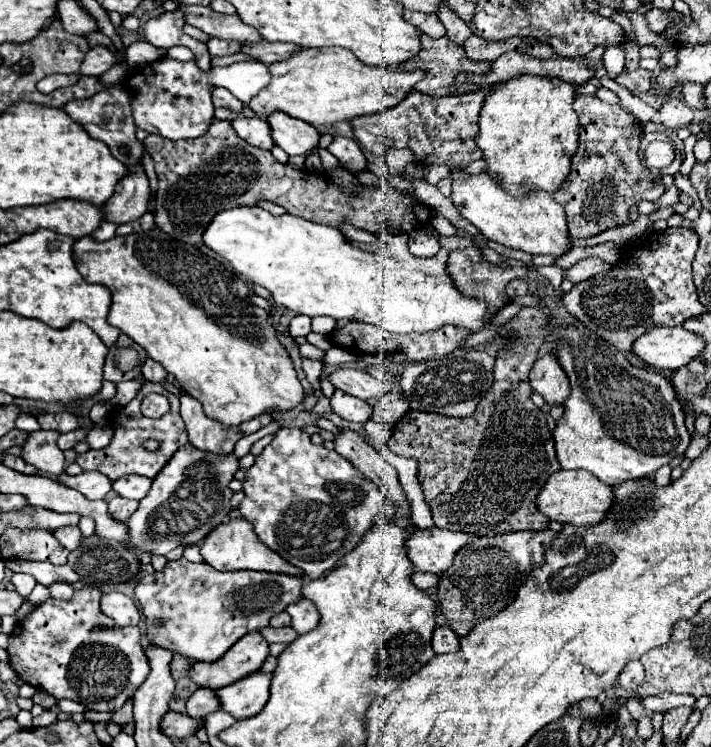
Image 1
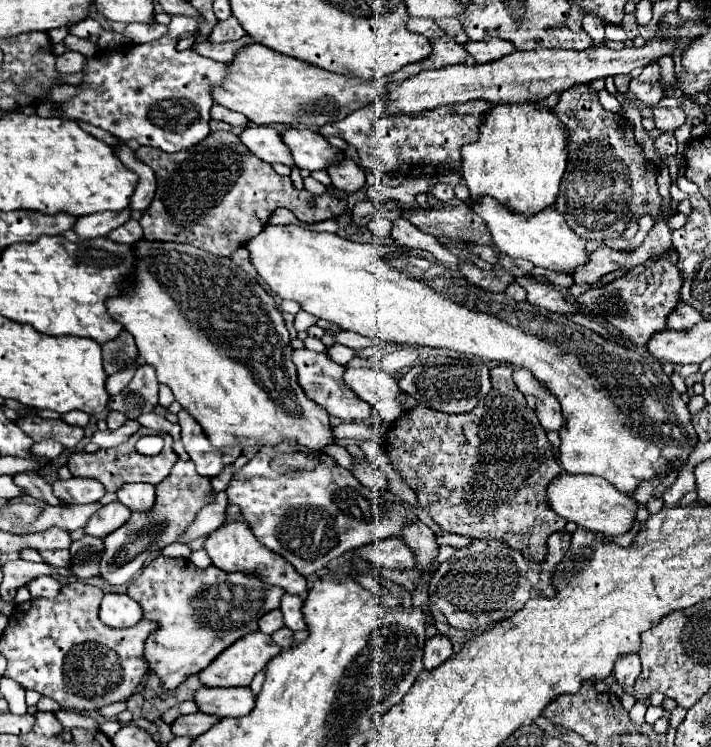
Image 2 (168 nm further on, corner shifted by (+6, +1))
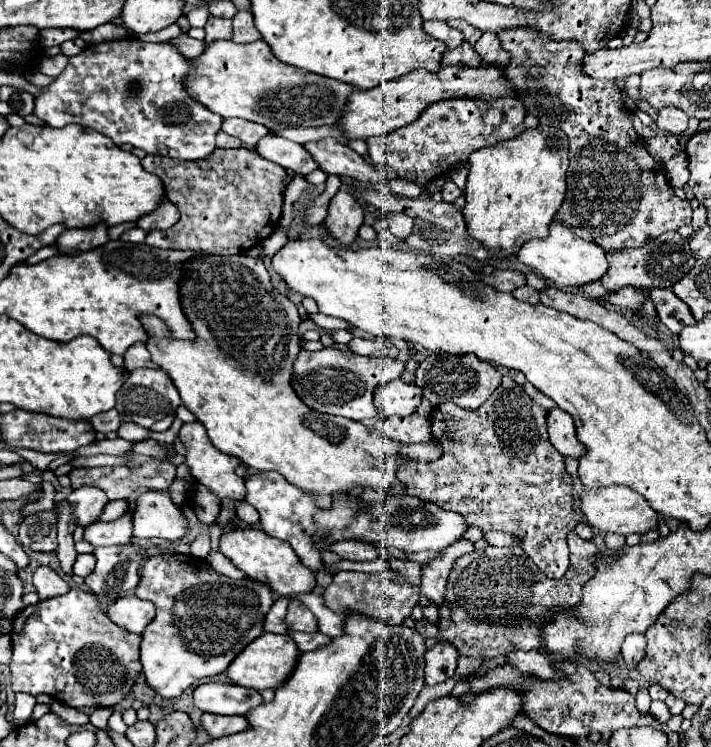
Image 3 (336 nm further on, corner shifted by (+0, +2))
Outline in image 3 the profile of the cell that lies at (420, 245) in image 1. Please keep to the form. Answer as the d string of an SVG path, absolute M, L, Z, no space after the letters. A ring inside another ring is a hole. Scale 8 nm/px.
M388 213L384 217L384 221L386 221L390 233L396 235L398 239L404 241L408 235L412 235L414 225L412 225L412 219L408 215L404 215L404 213Z

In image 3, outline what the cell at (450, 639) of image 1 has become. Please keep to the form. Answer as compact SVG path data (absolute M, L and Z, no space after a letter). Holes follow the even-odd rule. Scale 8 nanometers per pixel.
M436 643L432 649L426 651L426 685L438 685L450 679L458 665L458 653L448 643Z

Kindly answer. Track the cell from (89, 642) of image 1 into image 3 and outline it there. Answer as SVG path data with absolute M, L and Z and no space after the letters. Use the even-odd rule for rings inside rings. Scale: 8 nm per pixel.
M70 589L66 595L38 601L36 605L24 607L12 619L12 691L24 691L30 695L48 693L56 701L70 707L114 707L118 705L136 683L142 665L138 661L138 649L142 635L128 633L108 619L102 611L98 597L84 589Z

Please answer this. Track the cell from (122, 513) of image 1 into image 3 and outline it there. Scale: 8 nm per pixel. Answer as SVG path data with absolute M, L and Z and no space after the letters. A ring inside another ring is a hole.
M124 513L120 519L102 523L96 521L84 529L84 539L90 541L94 547L104 545L120 545L132 539L132 513Z

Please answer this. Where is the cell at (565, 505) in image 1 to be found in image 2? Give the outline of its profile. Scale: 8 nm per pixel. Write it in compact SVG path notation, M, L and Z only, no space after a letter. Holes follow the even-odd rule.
M560 474L550 486L548 486L548 498L550 506L556 514L562 518L576 522L582 528L588 528L592 532L602 532L606 536L618 536L624 534L632 528L638 512L638 504L630 498L624 496L622 492L614 490L610 482L598 476L586 476L586 474Z

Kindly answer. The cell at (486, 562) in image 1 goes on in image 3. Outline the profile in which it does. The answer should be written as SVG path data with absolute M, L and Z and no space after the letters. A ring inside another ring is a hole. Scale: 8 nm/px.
M574 531L568 533L568 547L570 547L570 569L566 571L566 575L562 579L548 579L544 573L540 573L540 569L536 569L536 565L532 563L532 559L520 549L520 547L484 547L482 551L474 551L474 553L468 553L468 555L462 555L460 559L456 559L456 565L452 567L452 573L448 577L448 583L446 583L446 601L442 603L442 607L438 609L438 629L440 629L440 637L448 643L452 643L460 655L464 657L472 657L472 659L492 659L492 657L498 657L498 655L506 655L510 653L512 649L532 649L536 645L540 645L540 633L536 633L538 625L542 621L550 621L550 611L554 607L574 607L580 603L580 593L582 593L582 585L592 577L592 557L596 555L596 543L594 541L586 541L582 537L578 537Z

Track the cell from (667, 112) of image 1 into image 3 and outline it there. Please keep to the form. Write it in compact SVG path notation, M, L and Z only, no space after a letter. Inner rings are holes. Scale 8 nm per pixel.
M666 107L658 111L656 125L662 133L684 133L688 127L688 115L676 107Z

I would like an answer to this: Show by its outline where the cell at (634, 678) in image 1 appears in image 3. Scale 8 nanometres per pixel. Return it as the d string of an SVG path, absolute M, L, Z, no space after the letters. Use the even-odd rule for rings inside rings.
M628 635L622 643L622 659L628 669L636 669L638 663L644 659L644 647L646 647L646 637L644 635Z

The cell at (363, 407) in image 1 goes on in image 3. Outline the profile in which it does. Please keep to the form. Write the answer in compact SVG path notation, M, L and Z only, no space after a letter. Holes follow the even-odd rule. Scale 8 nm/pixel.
M302 349L294 361L292 387L310 409L362 421L378 415L378 409L374 405L376 387L382 385L384 379L392 381L400 377L402 371L404 371L404 363L400 359L392 359L386 355L360 357L350 351L338 351L338 349L320 349L320 351Z

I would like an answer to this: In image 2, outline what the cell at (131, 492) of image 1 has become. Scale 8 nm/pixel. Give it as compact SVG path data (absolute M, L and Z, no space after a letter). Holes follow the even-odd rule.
M126 484L118 492L118 500L132 512L150 512L156 500L154 486L146 484Z

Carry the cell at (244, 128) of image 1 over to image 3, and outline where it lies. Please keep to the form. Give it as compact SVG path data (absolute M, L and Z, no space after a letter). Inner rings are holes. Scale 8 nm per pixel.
M266 133L254 149L264 159L278 163L284 169L292 169L294 173L300 173L300 175L308 175L310 171L318 169L316 161L312 161L310 153L306 149L302 149L300 143L288 141L280 135L274 135L274 133Z

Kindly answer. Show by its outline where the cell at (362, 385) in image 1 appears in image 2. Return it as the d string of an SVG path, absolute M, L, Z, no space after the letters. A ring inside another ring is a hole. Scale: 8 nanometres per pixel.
M348 368L344 372L344 382L374 410L378 410L382 422L392 424L400 418L402 408L396 400L400 386L394 376L374 368Z

